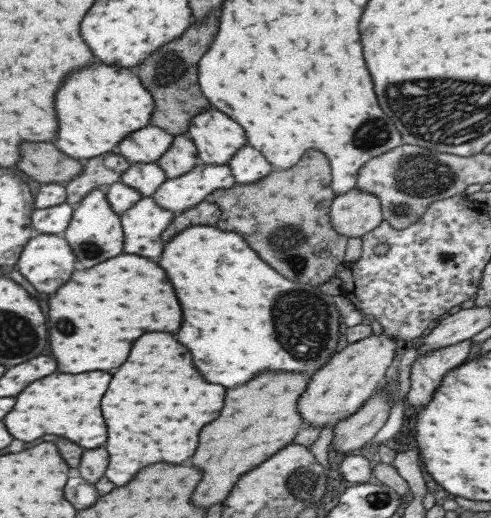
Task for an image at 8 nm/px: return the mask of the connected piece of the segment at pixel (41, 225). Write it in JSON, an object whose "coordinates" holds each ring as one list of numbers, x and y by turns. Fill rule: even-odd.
{"coordinates":[[67,202,50,208,35,209,34,214,31,214,31,225,38,234,60,236,68,228,73,212,74,206]]}

